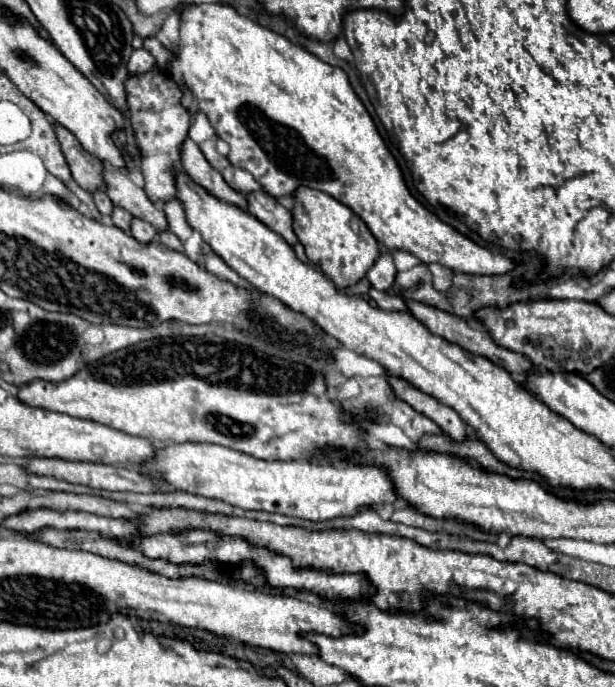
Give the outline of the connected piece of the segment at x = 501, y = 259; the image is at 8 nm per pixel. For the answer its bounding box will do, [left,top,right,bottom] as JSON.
[169,3,515,275]

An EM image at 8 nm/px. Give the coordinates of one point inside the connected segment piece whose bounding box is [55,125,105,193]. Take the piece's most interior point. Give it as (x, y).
(87, 170)

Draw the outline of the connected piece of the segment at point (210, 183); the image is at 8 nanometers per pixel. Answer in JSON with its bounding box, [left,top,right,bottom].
[181,139,247,209]

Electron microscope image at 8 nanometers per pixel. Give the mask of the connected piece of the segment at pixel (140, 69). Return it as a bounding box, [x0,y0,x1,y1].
[127,49,155,75]

